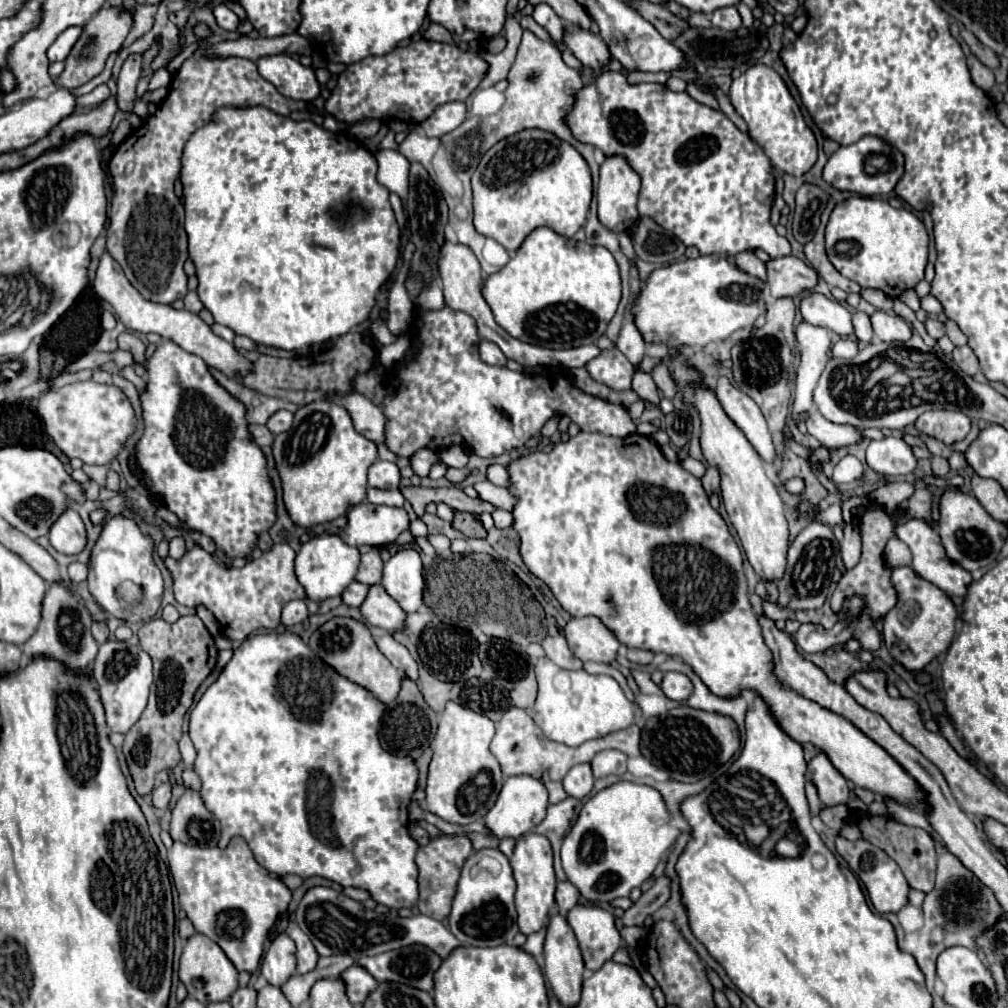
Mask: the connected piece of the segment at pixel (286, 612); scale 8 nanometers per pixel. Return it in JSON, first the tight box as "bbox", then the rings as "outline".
{"bbox":[281,601,307,627],"outline":[[[289,601],[283,607],[283,619],[281,619],[281,623],[285,627],[303,623],[305,619],[307,619],[307,605],[305,605],[305,601]]]}

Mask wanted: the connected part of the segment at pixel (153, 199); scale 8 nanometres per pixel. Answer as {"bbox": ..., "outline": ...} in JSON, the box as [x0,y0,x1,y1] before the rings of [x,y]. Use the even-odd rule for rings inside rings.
{"bbox":[107,43,305,305],"outline":[[[201,43],[195,55],[181,65],[167,99],[119,145],[109,161],[113,199],[107,227],[107,251],[147,301],[165,305],[187,295],[187,275],[183,271],[183,263],[189,257],[187,233],[183,229],[185,211],[181,199],[173,191],[173,183],[179,177],[181,155],[189,137],[211,123],[221,107],[247,109],[263,105],[283,117],[289,117],[297,109],[305,109],[303,101],[279,95],[279,91],[259,75],[253,61],[239,57],[207,59],[203,55],[207,47],[207,43]]]}

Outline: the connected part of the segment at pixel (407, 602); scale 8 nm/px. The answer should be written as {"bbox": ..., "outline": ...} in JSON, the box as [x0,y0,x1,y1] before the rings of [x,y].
{"bbox":[383,549,423,613],"outline":[[[415,549],[397,551],[383,569],[383,589],[405,613],[415,613],[423,605],[423,565]]]}

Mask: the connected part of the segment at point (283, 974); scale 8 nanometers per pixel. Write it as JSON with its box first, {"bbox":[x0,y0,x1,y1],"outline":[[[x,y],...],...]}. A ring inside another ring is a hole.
{"bbox":[261,933,295,987],"outline":[[[279,933],[261,961],[261,975],[269,985],[281,987],[293,973],[295,973],[295,943],[291,937],[287,937],[287,933]]]}

